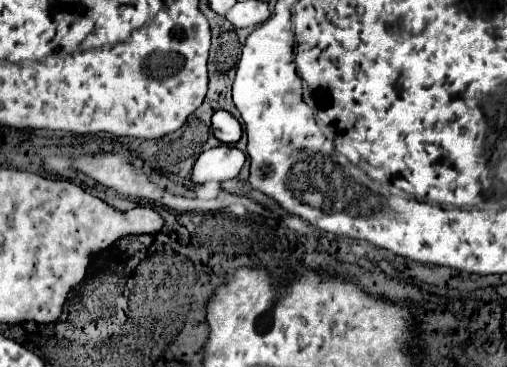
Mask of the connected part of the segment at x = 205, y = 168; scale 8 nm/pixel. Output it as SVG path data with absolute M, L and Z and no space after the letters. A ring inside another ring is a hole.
M220 145L208 149L196 159L192 169L192 181L206 183L234 179L240 173L244 161L246 161L244 153L234 145Z

